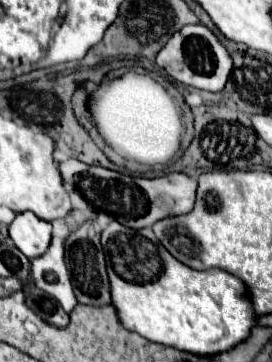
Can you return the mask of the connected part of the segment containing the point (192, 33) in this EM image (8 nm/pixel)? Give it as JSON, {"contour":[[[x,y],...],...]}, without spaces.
{"contour":[[[188,25],[182,31],[174,33],[170,43],[156,57],[156,65],[162,67],[174,81],[204,89],[204,91],[222,91],[230,73],[232,73],[232,57],[220,39],[204,25]]]}

